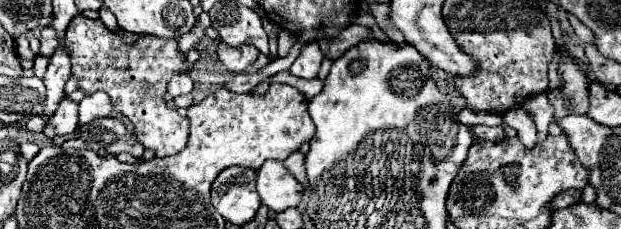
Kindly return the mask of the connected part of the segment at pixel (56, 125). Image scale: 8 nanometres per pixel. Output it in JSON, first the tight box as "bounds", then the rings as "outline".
{"bounds":[42,95,78,137],"outline":[[[64,95],[64,99],[60,101],[60,107],[56,109],[56,115],[52,115],[52,119],[48,119],[48,125],[44,125],[42,133],[46,137],[72,133],[76,129],[76,125],[78,125],[76,107],[78,107],[78,103],[72,101],[68,95]]]}

